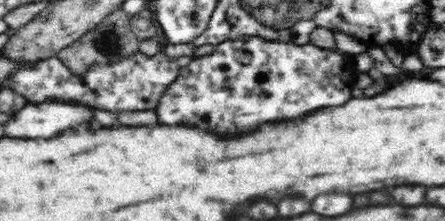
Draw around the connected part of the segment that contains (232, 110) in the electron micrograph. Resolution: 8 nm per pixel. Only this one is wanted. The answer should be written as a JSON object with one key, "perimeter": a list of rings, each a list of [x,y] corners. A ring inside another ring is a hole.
{"perimeter":[[[245,36],[244,38],[228,37],[216,45],[215,51],[209,55],[193,56],[191,62],[180,68],[177,80],[165,92],[157,110],[161,124],[181,124],[193,122],[193,126],[203,126],[209,130],[217,130],[219,134],[235,134],[249,128],[257,128],[265,122],[299,118],[301,112],[309,112],[321,106],[339,106],[351,98],[351,86],[355,82],[357,70],[353,68],[353,56],[345,58],[339,52],[319,48],[312,43],[304,46],[268,40],[262,36]],[[249,54],[251,60],[247,64],[239,62],[237,56]]]}

